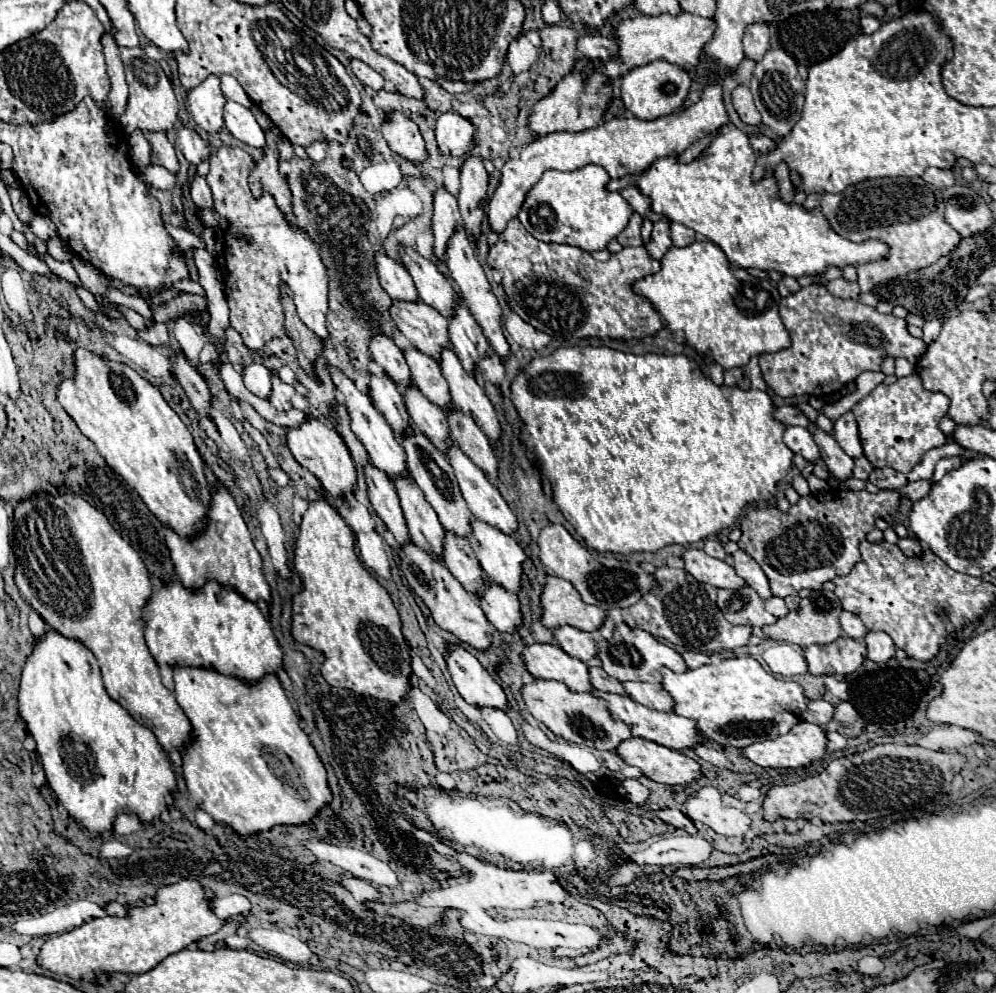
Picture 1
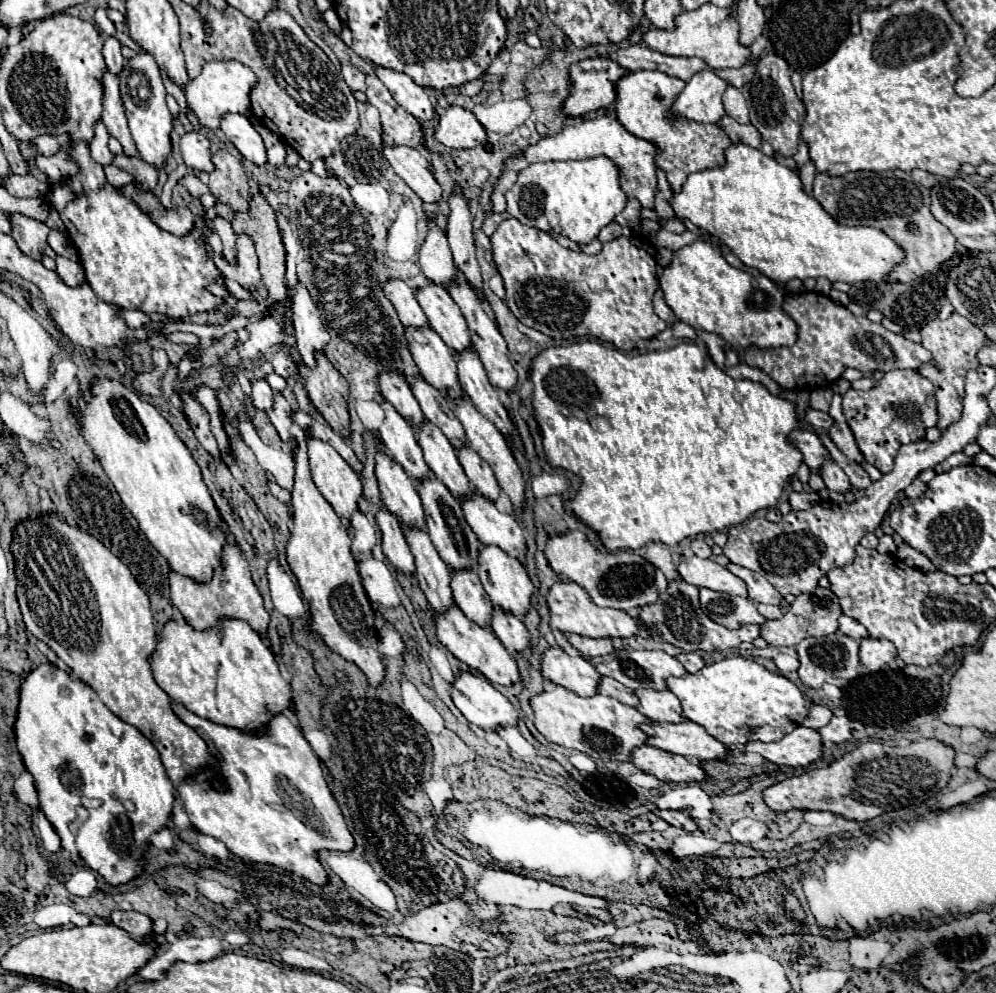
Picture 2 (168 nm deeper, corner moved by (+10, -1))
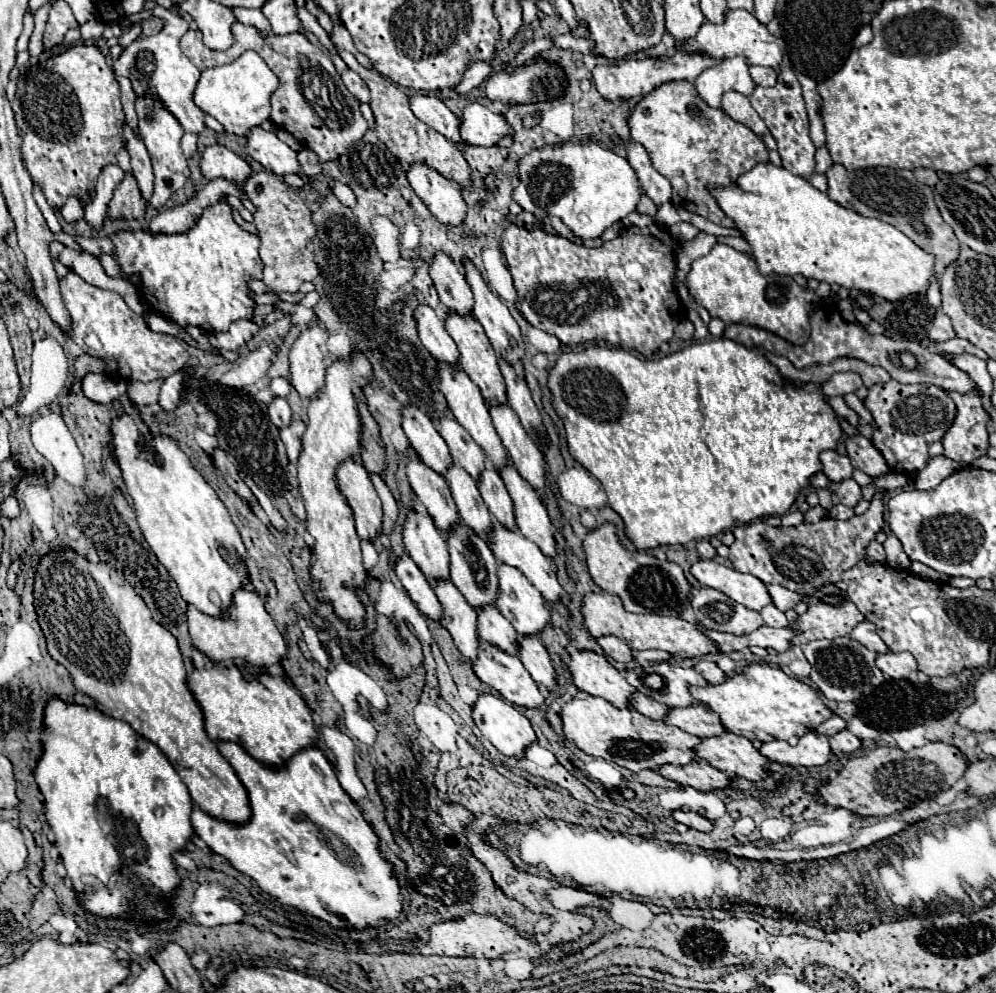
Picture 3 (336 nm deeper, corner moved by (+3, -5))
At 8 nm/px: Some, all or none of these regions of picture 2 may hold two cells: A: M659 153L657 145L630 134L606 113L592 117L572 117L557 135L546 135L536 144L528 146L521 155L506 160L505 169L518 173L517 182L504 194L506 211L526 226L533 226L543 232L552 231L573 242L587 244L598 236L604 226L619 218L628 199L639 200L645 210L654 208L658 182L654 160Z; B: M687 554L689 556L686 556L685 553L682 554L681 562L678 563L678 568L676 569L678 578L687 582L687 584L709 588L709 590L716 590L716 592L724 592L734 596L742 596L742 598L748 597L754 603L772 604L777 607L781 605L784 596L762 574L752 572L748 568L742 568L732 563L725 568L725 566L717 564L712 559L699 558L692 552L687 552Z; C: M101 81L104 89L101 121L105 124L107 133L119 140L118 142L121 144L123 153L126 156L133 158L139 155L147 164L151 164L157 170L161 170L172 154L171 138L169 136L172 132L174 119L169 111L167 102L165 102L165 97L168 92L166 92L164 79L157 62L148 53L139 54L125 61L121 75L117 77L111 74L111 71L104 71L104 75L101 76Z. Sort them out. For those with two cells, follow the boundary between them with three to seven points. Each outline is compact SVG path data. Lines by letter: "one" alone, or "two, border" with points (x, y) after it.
A: two, border (518, 173), (534, 161), (583, 159), (606, 155), (618, 169), (620, 188), (628, 198)
B: two, border (726, 569), (738, 575), (744, 581), (748, 596)
C: two, border (118, 77), (119, 94), (129, 131), (138, 154)

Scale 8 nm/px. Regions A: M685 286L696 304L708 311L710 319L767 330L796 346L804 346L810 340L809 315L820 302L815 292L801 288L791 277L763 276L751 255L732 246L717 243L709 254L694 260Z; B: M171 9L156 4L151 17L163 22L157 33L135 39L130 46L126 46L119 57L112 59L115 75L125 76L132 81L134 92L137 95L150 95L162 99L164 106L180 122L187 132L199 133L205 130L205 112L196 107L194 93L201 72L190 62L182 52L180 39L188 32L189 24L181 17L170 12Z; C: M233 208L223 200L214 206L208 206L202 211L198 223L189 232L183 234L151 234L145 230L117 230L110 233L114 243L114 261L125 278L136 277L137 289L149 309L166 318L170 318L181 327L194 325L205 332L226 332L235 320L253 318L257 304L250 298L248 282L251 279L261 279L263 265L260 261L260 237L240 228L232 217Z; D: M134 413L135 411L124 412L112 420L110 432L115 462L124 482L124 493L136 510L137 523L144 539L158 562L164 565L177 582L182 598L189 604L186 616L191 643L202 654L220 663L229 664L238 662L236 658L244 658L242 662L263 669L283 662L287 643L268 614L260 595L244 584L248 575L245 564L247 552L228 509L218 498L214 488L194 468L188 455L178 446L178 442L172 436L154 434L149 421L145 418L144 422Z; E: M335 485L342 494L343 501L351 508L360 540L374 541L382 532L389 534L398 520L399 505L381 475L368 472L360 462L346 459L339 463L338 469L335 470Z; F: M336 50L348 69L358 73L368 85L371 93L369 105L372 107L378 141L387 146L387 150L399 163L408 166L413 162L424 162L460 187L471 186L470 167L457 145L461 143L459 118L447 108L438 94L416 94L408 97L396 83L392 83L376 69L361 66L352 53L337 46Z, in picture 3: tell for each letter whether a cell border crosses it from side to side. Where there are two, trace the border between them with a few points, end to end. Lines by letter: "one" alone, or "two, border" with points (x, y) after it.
A: one
B: one
C: one
D: two, border (245, 585), (233, 592), (227, 608), (218, 615), (210, 615), (192, 603), (189, 604)
E: two, border (369, 472), (368, 477), (381, 502), (381, 532)
F: two, border (409, 97), (408, 107), (420, 119), (456, 143)

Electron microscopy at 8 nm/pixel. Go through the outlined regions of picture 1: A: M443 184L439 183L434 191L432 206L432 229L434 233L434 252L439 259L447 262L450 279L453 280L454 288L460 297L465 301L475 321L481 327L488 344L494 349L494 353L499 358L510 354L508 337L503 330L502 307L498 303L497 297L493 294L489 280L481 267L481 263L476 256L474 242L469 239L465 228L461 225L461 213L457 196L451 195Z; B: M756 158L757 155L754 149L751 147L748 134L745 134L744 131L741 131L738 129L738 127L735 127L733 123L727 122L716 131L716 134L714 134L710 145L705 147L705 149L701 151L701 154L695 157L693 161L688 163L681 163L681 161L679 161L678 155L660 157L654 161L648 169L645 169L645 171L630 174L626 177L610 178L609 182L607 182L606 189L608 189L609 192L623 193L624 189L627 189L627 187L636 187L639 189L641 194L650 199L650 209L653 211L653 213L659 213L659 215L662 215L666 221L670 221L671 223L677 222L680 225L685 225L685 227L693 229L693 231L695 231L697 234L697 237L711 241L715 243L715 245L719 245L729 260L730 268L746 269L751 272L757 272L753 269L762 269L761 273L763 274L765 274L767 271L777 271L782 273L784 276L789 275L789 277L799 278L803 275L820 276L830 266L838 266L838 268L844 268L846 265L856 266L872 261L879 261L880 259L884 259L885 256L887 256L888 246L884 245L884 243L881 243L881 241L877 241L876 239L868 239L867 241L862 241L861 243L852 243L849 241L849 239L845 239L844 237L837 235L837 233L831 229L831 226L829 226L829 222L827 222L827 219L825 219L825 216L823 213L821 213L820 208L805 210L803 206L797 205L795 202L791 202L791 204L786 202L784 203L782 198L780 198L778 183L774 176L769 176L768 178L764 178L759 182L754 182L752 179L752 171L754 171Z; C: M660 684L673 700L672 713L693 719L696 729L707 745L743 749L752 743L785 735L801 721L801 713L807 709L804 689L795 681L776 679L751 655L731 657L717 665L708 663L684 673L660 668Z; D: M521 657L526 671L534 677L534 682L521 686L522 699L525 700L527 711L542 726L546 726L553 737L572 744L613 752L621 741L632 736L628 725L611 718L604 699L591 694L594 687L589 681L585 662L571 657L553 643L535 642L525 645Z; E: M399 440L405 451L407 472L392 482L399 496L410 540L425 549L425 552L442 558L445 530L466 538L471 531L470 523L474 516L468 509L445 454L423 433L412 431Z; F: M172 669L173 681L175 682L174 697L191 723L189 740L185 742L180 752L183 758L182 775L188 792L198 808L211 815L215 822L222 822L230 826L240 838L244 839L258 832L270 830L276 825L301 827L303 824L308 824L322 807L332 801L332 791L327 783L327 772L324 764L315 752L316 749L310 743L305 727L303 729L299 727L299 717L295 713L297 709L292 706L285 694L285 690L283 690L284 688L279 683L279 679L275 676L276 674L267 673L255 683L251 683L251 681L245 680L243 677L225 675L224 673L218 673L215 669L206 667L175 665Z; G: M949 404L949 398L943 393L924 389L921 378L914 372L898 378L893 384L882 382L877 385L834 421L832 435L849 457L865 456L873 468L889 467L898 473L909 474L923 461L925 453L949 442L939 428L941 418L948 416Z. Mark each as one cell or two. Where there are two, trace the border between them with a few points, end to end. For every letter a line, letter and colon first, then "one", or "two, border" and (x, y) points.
A: two, border (460, 225), (447, 241), (446, 259)
B: one
C: one
D: two, border (534, 678), (559, 680), (571, 690), (589, 692)
E: two, border (407, 471), (407, 474), (430, 504), (444, 530)
F: one
G: two, border (851, 410), (856, 422), (863, 455)

